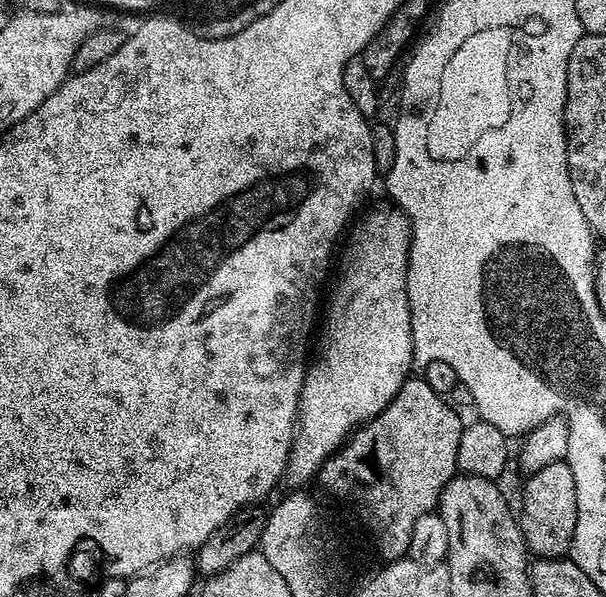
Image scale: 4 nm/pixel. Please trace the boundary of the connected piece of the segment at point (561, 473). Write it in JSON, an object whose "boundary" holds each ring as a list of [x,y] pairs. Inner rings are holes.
{"boundary":[[[567,461],[554,465],[546,465],[546,469],[538,469],[527,476],[524,483],[524,496],[518,503],[518,522],[524,535],[524,543],[533,556],[542,559],[562,559],[571,552],[574,541],[574,529],[578,521],[578,493],[574,485],[574,473],[570,473]]]}

